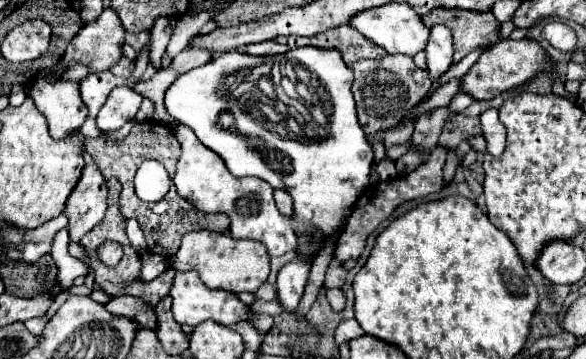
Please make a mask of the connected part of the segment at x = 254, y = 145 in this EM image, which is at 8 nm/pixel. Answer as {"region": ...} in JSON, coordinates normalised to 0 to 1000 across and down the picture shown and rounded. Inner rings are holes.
{"region":[[[514,131],[490,142],[486,159],[541,214],[541,276],[531,287],[514,281],[520,298],[517,343],[500,382],[493,376],[483,387],[466,376],[466,365],[445,354],[445,343],[418,315],[411,287],[391,276],[391,265],[377,253],[384,209],[398,209],[398,198],[415,198],[418,187],[444,184],[454,170],[451,159],[428,159],[408,142],[377,148],[357,175],[305,209],[282,259],[282,298],[309,348],[326,354],[350,409],[367,421],[401,493],[442,493],[466,526],[486,526],[497,538],[497,632],[507,655],[503,699],[517,721],[534,721],[565,655],[585,643],[602,571],[630,515],[640,426],[609,343],[606,276],[599,259],[602,198],[585,175],[582,148],[575,136],[555,142],[541,131]],[[377,315],[398,320],[394,354],[377,354]],[[541,643],[551,655],[548,666],[538,660]]]}

